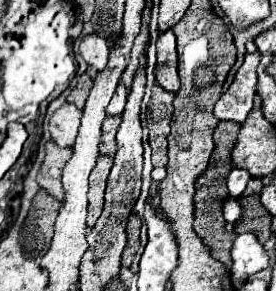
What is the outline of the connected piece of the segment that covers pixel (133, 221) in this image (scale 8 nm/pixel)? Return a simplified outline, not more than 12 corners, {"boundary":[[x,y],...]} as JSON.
{"boundary":[[140,217],[128,219],[128,245],[122,255],[122,267],[130,267],[140,247]]}

